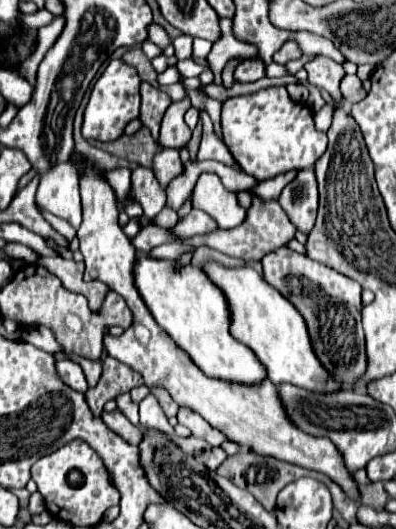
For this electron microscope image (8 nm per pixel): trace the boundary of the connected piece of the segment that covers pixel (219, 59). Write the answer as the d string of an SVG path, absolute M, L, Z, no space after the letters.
M220 18L221 39L213 44L212 50L207 57L210 69L214 74L214 84L222 85L222 70L226 63L234 57L253 57L258 50L254 45L231 45L235 40L232 32L232 20Z

